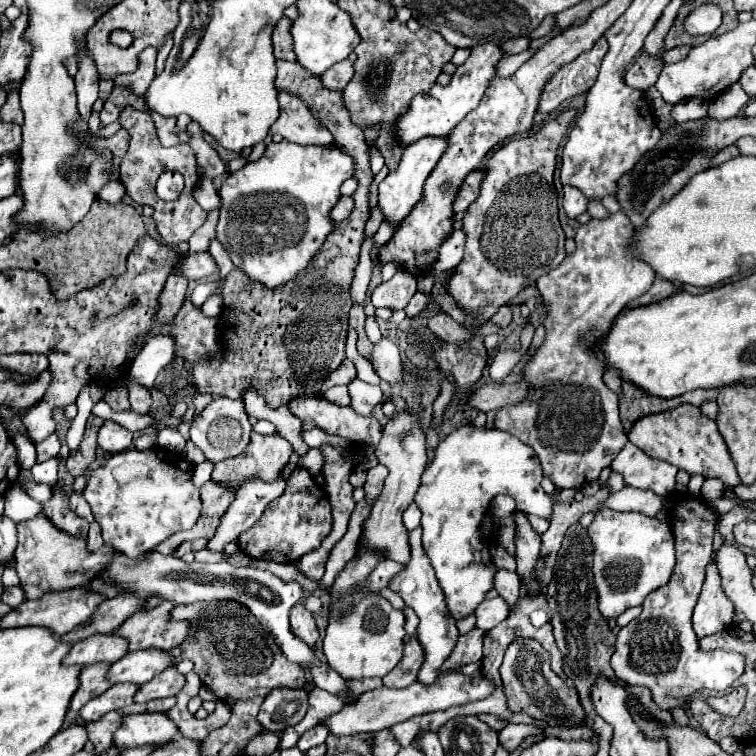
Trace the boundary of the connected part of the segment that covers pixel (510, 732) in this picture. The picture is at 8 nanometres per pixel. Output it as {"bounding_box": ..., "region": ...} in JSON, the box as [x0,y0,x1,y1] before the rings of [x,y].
{"bounding_box":[499,725,543,753],"region":[[[507,725],[499,733],[499,743],[511,753],[521,745],[521,741],[525,737],[531,737],[531,735],[543,735],[543,727],[537,727],[537,725]]]}

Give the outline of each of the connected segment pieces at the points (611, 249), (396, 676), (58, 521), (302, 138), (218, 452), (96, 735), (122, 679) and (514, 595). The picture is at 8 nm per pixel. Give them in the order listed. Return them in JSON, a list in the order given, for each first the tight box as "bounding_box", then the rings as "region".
[{"bounding_box":[495,211,655,489],"region":[[[621,211],[613,213],[609,219],[603,221],[591,219],[589,223],[581,225],[575,235],[577,251],[573,255],[567,255],[557,269],[537,279],[537,289],[541,293],[543,303],[547,303],[549,313],[543,321],[547,329],[545,343],[539,347],[537,355],[525,365],[523,379],[533,385],[533,393],[521,405],[501,407],[495,415],[495,427],[511,433],[525,445],[533,447],[533,451],[541,459],[543,473],[549,475],[557,487],[563,489],[579,487],[599,479],[603,467],[611,465],[613,457],[629,441],[619,421],[617,395],[609,391],[603,383],[605,355],[597,349],[597,343],[601,343],[603,337],[609,333],[617,313],[623,311],[629,301],[641,297],[655,281],[655,271],[645,261],[641,261],[641,257],[637,257],[637,253],[633,251],[633,245],[629,245],[633,243],[633,237],[635,229],[629,217],[625,217],[625,213]]]},{"bounding_box":[383,637,421,689],"region":[[[411,637],[411,641],[405,645],[405,653],[403,653],[403,659],[399,661],[399,665],[389,671],[385,677],[383,677],[383,685],[385,687],[395,687],[395,689],[403,689],[403,687],[409,687],[417,681],[417,669],[421,665],[421,645],[417,645],[417,639]]]},{"bounding_box":[43,485,89,537],"region":[[[53,485],[53,495],[49,501],[43,503],[43,511],[45,515],[53,521],[53,525],[57,525],[61,531],[73,535],[73,537],[87,537],[89,531],[89,523],[85,519],[81,519],[77,513],[73,513],[73,509],[69,507],[69,495],[63,491],[63,487]]]},{"bounding_box":[271,93,333,145],"region":[[[279,93],[279,107],[281,115],[271,125],[271,135],[279,133],[287,141],[293,141],[297,145],[327,145],[333,141],[329,129],[313,121],[313,115],[309,113],[307,105],[303,101],[297,101],[297,97],[289,93]]]},{"bounding_box":[189,397,252,463],"region":[[[217,397],[213,399],[193,421],[189,439],[205,453],[207,459],[213,463],[223,461],[227,457],[239,455],[250,441],[252,425],[248,420],[244,402],[241,399],[229,399],[229,397]]]},{"bounding_box":[85,711,121,753],"region":[[[111,711],[105,717],[101,717],[99,721],[93,721],[93,723],[85,725],[87,733],[89,733],[89,741],[95,745],[95,753],[101,753],[101,751],[111,747],[113,733],[119,727],[119,723],[121,723],[119,713]]]},{"bounding_box":[109,649,171,683],"region":[[[141,649],[129,651],[123,659],[115,661],[109,671],[111,683],[147,683],[155,675],[171,667],[171,655],[163,649]]]},{"bounding_box":[494,569,521,612],"region":[[[499,569],[494,588],[509,604],[509,612],[513,612],[515,604],[519,599],[519,589],[521,589],[521,581],[519,581],[517,573]]]}]

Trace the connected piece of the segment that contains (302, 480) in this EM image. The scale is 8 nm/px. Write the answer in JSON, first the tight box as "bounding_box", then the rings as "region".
{"bounding_box":[239,469,333,563],"region":[[[295,469],[287,481],[287,489],[281,497],[271,501],[263,517],[239,537],[239,549],[253,559],[271,559],[277,563],[295,563],[309,551],[321,547],[323,539],[333,529],[331,503],[323,487],[309,475],[307,469]]]}

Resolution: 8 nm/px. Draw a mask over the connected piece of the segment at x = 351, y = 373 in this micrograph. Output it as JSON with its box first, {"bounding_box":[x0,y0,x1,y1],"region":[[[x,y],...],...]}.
{"bounding_box":[323,359,357,391],"region":[[[345,359],[343,363],[341,363],[341,367],[335,371],[335,373],[331,373],[327,379],[325,379],[325,385],[323,385],[323,391],[327,391],[329,387],[333,387],[333,385],[347,385],[353,377],[357,375],[357,369],[355,369],[355,363],[351,361],[351,359]]]}

